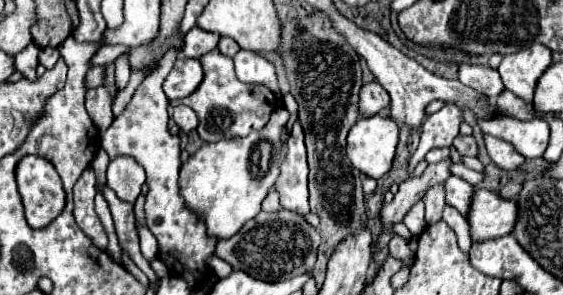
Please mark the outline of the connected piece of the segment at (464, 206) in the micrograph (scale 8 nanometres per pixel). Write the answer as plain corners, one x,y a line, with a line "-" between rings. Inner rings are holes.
450,177
446,181
446,203
450,207
454,207
456,211
462,213
462,217
466,217
466,213
470,213
470,197
474,195
474,187
466,181
462,181
460,177

